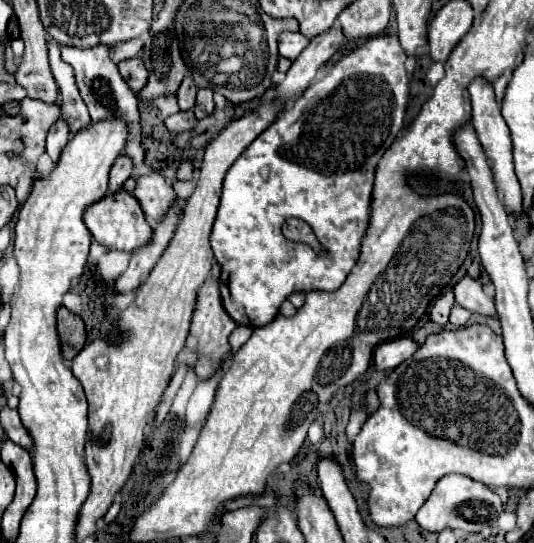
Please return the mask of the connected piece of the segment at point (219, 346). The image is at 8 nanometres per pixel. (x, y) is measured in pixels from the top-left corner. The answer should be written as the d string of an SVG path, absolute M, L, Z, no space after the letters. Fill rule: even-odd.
M208 277L204 281L204 285L200 287L198 295L196 295L196 307L194 307L194 315L192 315L192 325L190 325L190 333L198 339L198 361L194 365L194 371L200 379L208 379L210 375L214 375L214 371L218 369L216 365L208 365L208 355L214 355L216 357L216 363L220 363L224 359L224 355L230 351L230 345L228 345L228 335L238 327L238 323L232 323L232 319L228 317L228 313L224 311L222 303L220 303L220 291L218 291L218 283Z

